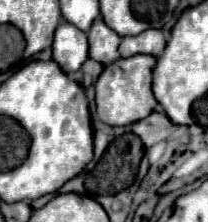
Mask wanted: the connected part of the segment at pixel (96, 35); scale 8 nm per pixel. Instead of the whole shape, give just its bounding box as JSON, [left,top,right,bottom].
[88,18,120,64]

